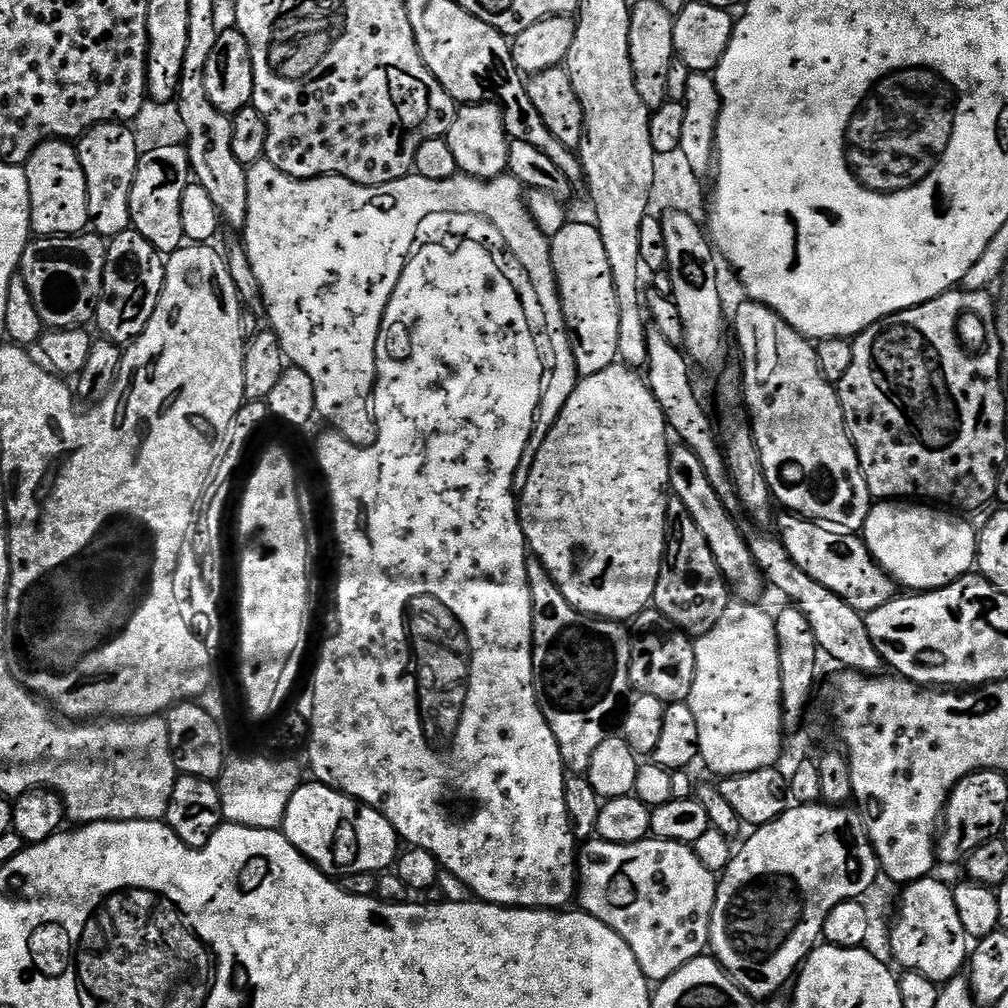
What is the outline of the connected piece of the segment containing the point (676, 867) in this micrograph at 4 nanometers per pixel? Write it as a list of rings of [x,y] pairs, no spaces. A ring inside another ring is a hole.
[[[593,838],[578,852],[578,904],[598,922],[610,926],[634,950],[638,966],[649,982],[670,978],[686,962],[705,955],[712,911],[716,901],[717,873],[711,872],[687,844],[649,838],[633,844],[611,844]]]

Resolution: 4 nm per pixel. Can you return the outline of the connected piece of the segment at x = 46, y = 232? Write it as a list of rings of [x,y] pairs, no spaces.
[[[48,140],[45,144],[39,144],[23,169],[30,186],[32,232],[37,237],[74,236],[89,227],[86,174],[82,170],[80,153],[75,143]]]

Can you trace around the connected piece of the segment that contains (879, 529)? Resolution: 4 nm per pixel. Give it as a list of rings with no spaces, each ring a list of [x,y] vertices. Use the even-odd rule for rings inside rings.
[[[876,502],[873,503],[872,508],[868,511],[868,517],[864,523],[862,529],[862,539],[864,545],[870,550],[870,554],[873,556],[884,569],[892,575],[893,580],[897,585],[906,587],[908,590],[915,590],[916,592],[933,592],[936,588],[944,588],[947,584],[954,583],[955,580],[960,580],[962,577],[969,575],[973,571],[974,565],[978,560],[978,532],[974,527],[971,528],[964,520],[955,520],[947,511],[941,510],[936,506],[925,506],[920,502]]]

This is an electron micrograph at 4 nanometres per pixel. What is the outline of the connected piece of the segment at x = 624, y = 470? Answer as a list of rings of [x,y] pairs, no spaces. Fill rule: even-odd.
[[[617,362],[606,370],[598,370],[598,374],[590,374],[581,379],[574,394],[570,394],[570,402],[566,402],[558,422],[554,422],[550,434],[546,434],[546,442],[542,442],[542,450],[538,450],[538,454],[534,458],[534,466],[530,466],[530,479],[526,481],[526,490],[522,490],[518,494],[518,511],[524,539],[528,541],[531,555],[539,560],[545,570],[552,575],[552,580],[566,598],[566,602],[570,602],[570,606],[574,606],[588,616],[595,616],[603,621],[628,622],[639,616],[652,604],[652,595],[660,577],[660,567],[664,565],[664,549],[668,538],[669,432],[668,423],[664,420],[664,415],[654,394],[648,388],[647,379],[627,364]]]

